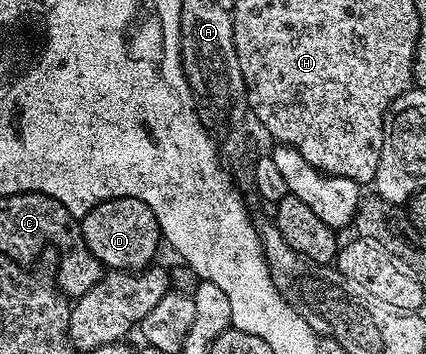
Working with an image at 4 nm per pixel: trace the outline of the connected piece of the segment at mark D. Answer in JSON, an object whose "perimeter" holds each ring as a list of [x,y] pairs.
{"perimeter":[[[120,197],[99,203],[89,214],[80,218],[81,234],[95,259],[101,261],[102,266],[109,271],[140,271],[148,269],[154,264],[157,248],[162,248],[163,238],[161,228],[147,203],[130,197]]]}

